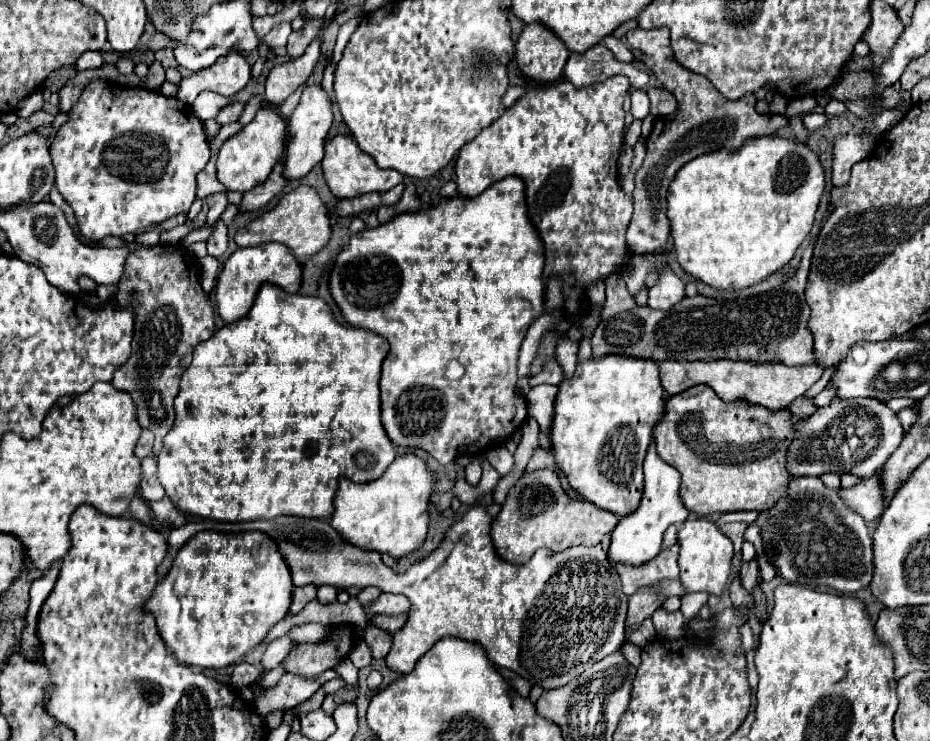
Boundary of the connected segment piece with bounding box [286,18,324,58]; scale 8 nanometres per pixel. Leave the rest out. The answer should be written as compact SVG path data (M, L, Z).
M310 18L310 20L306 20L304 22L304 26L300 28L300 30L296 30L296 32L292 32L290 34L290 38L288 38L288 44L286 44L286 48L288 48L288 56L302 56L302 52L306 50L306 46L318 36L318 32L322 30L322 18Z

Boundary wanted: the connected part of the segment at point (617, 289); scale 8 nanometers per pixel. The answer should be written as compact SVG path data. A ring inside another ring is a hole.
M618 280L616 285L606 285L605 293L606 300L601 313L601 321L637 307L634 297L628 292L623 280Z

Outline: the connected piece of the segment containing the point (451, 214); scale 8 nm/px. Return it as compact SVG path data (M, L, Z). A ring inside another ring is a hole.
M508 176L508 178L488 186L478 196L444 198L438 206L432 206L432 208L420 210L420 212L412 212L412 214L400 214L400 216L392 218L390 222L380 224L374 230L366 228L364 232L350 236L350 246L338 254L338 258L332 266L330 290L332 290L332 298L336 300L336 304L340 306L342 314L344 314L346 322L350 322L352 326L358 326L358 328L374 330L374 332L382 334L390 344L390 352L382 364L380 400L382 400L382 424L384 424L392 442L396 442L400 446L422 448L422 450L430 452L440 464L448 464L460 454L478 454L478 452L484 452L490 444L508 440L510 434L524 424L524 420L528 416L528 404L520 394L516 394L516 380L518 380L516 364L518 364L522 340L526 336L526 328L536 318L540 318L544 314L542 270L544 270L544 242L538 236L538 230L528 216L526 188L524 188L524 180L520 180L518 176ZM450 360L460 360L466 368L466 374L456 382L444 378L444 372L446 372L446 366Z

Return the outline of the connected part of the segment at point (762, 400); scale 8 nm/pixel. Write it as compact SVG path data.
M664 360L660 364L660 378L664 384L664 390L668 394L678 394L690 386L696 384L708 384L714 388L714 392L720 394L722 400L736 400L746 398L752 404L762 404L772 410L780 410L788 406L794 398L802 396L814 382L818 382L822 376L820 366L786 366L782 362L750 362L750 360Z

